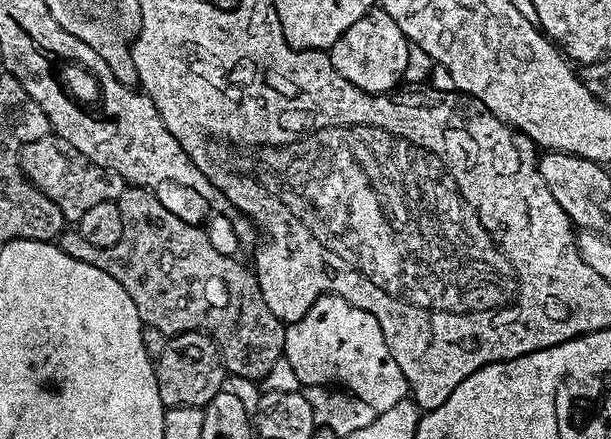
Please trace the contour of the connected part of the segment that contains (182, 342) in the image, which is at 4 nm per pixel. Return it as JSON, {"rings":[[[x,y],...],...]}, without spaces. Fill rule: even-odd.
{"rings":[[[187,331],[171,336],[163,344],[159,358],[155,360],[158,397],[165,408],[203,407],[225,386],[226,372],[212,338],[201,331]]]}

